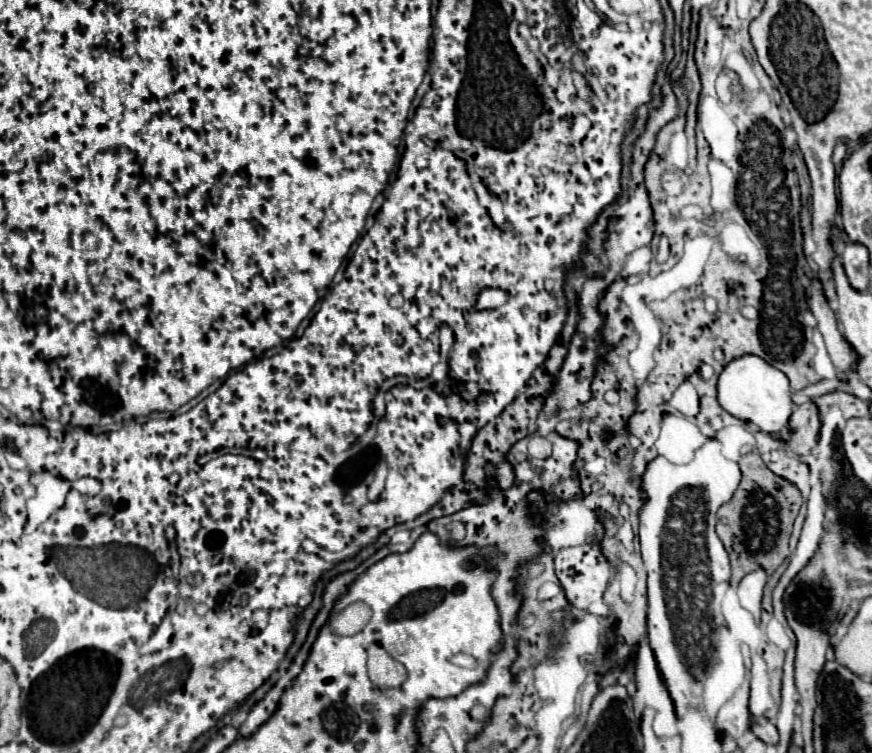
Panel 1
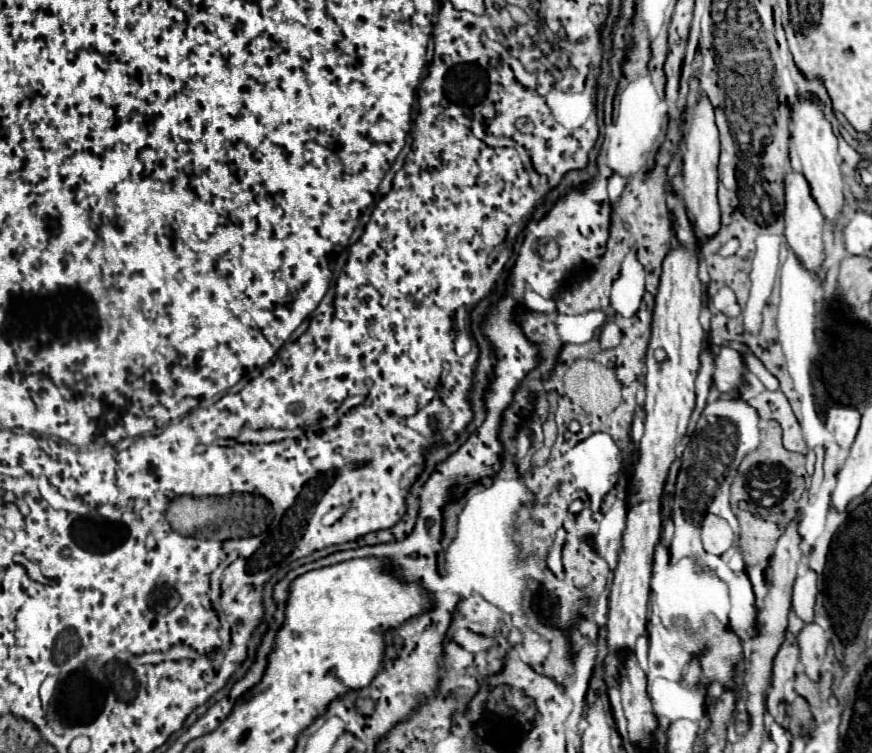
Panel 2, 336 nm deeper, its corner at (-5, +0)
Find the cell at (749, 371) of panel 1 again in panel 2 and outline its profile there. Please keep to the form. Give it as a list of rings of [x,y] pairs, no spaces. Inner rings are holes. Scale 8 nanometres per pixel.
[[[721,347],[719,355],[715,357],[715,373],[713,383],[721,393],[733,393],[743,383],[747,371],[745,371],[745,359],[739,351],[731,347]]]

